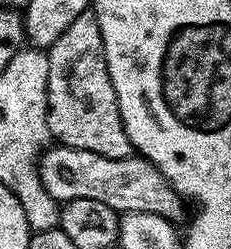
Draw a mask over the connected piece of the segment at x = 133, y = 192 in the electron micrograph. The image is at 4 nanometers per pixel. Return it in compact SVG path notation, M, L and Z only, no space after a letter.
M51 145L39 160L39 176L45 191L60 205L84 199L101 201L101 205L109 205L109 209L120 213L157 213L157 217L172 221L179 221L183 215L183 196L178 195L164 175L138 153L114 159L101 157L101 153L89 153L85 149Z

